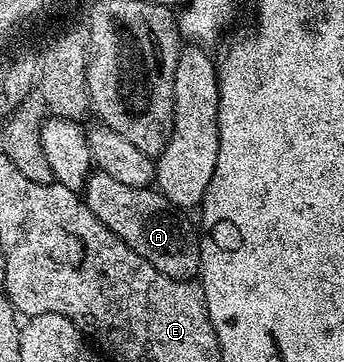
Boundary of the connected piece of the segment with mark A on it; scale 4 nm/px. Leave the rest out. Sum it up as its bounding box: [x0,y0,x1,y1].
[83,172,201,279]

